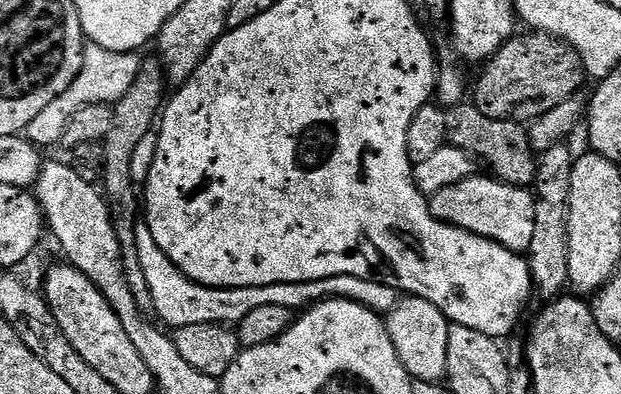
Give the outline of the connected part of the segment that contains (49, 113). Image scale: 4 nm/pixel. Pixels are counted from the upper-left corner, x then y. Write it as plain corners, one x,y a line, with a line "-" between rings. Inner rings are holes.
86,45
79,76
75,76
68,88
55,96
55,100
51,100
51,104
47,104
47,108
43,108
39,116
35,116
35,120
31,120
31,124
23,132
24,137
38,148
44,147
44,142
56,143
67,128
67,120
71,120
71,116
75,116
79,108
100,102
114,104
125,96
140,72
142,61
142,55
132,50
111,52
102,46

